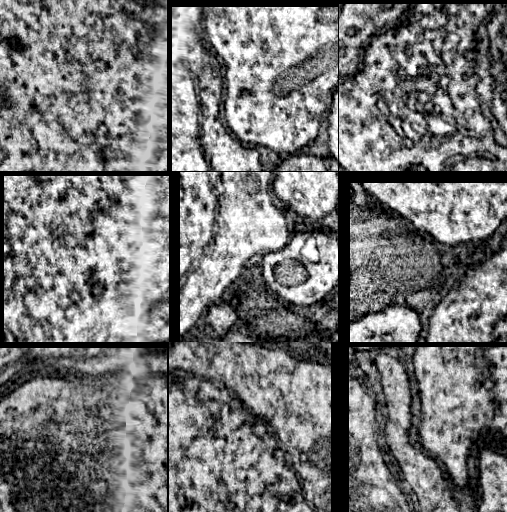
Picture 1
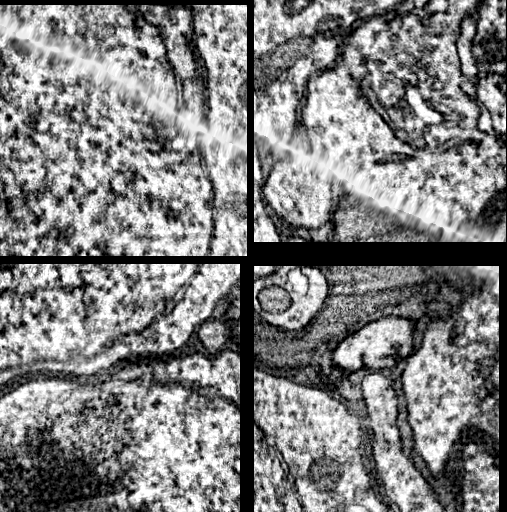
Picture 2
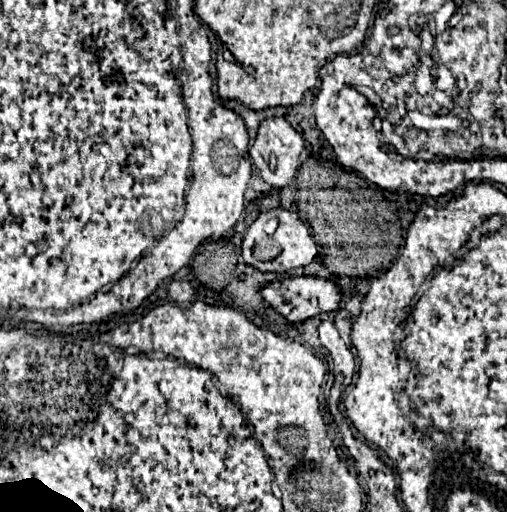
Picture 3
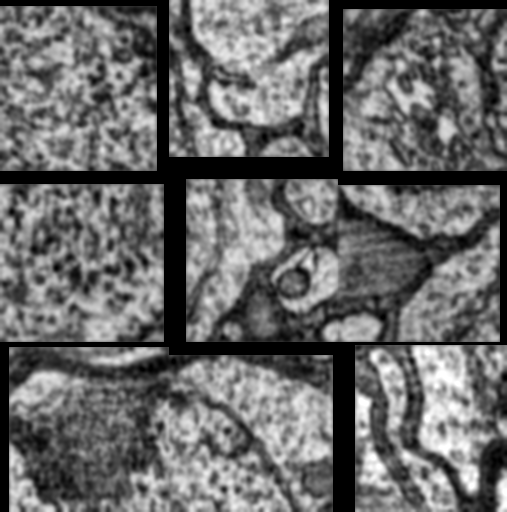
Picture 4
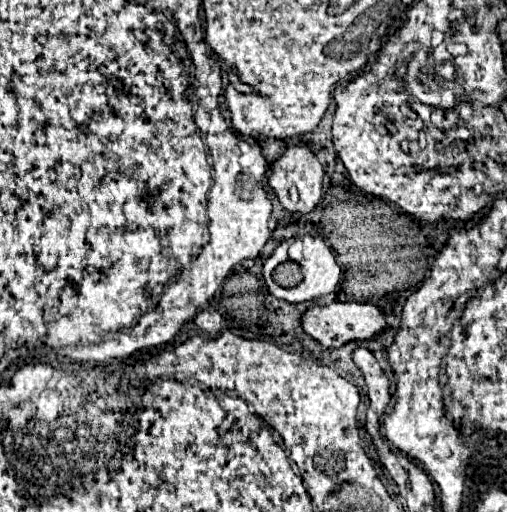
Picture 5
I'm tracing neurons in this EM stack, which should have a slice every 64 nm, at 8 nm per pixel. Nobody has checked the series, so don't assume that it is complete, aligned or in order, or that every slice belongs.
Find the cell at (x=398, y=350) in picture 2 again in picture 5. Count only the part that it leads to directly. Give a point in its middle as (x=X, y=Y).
(x=335, y=326)

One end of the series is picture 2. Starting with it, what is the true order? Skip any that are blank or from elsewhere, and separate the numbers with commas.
2, 1, 4, 5, 3

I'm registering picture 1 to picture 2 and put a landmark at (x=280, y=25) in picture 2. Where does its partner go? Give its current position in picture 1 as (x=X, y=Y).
(x=303, y=42)

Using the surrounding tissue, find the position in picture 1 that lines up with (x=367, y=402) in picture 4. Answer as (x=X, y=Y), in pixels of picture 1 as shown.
(x=367, y=399)

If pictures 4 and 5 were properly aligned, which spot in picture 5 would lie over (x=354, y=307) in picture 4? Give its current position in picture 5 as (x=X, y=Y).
(x=372, y=299)

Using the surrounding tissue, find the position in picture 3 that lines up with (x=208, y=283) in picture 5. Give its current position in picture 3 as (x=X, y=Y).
(x=182, y=255)

